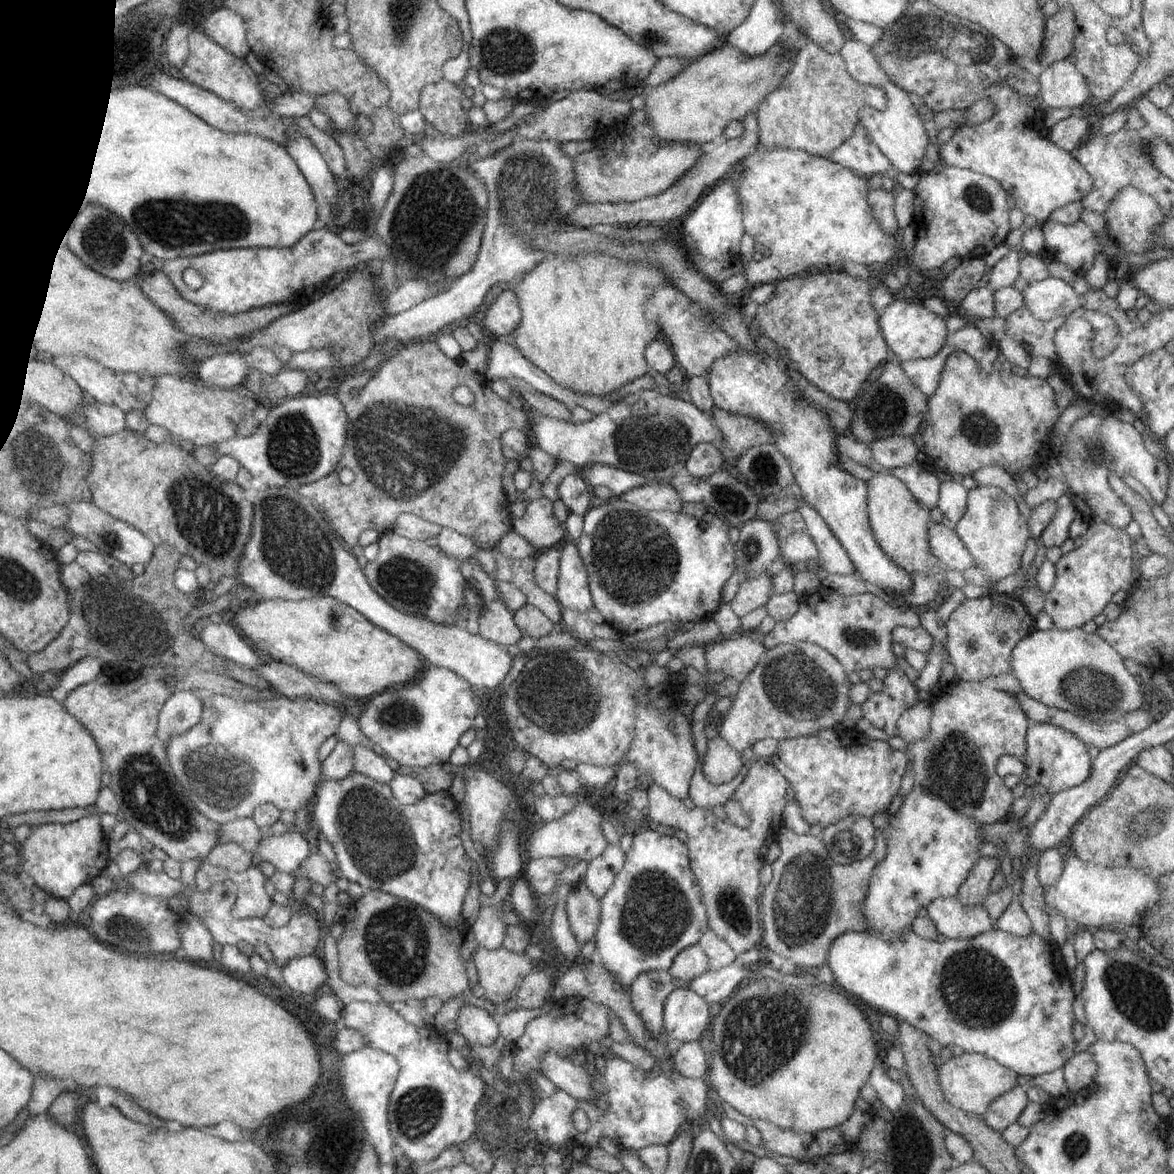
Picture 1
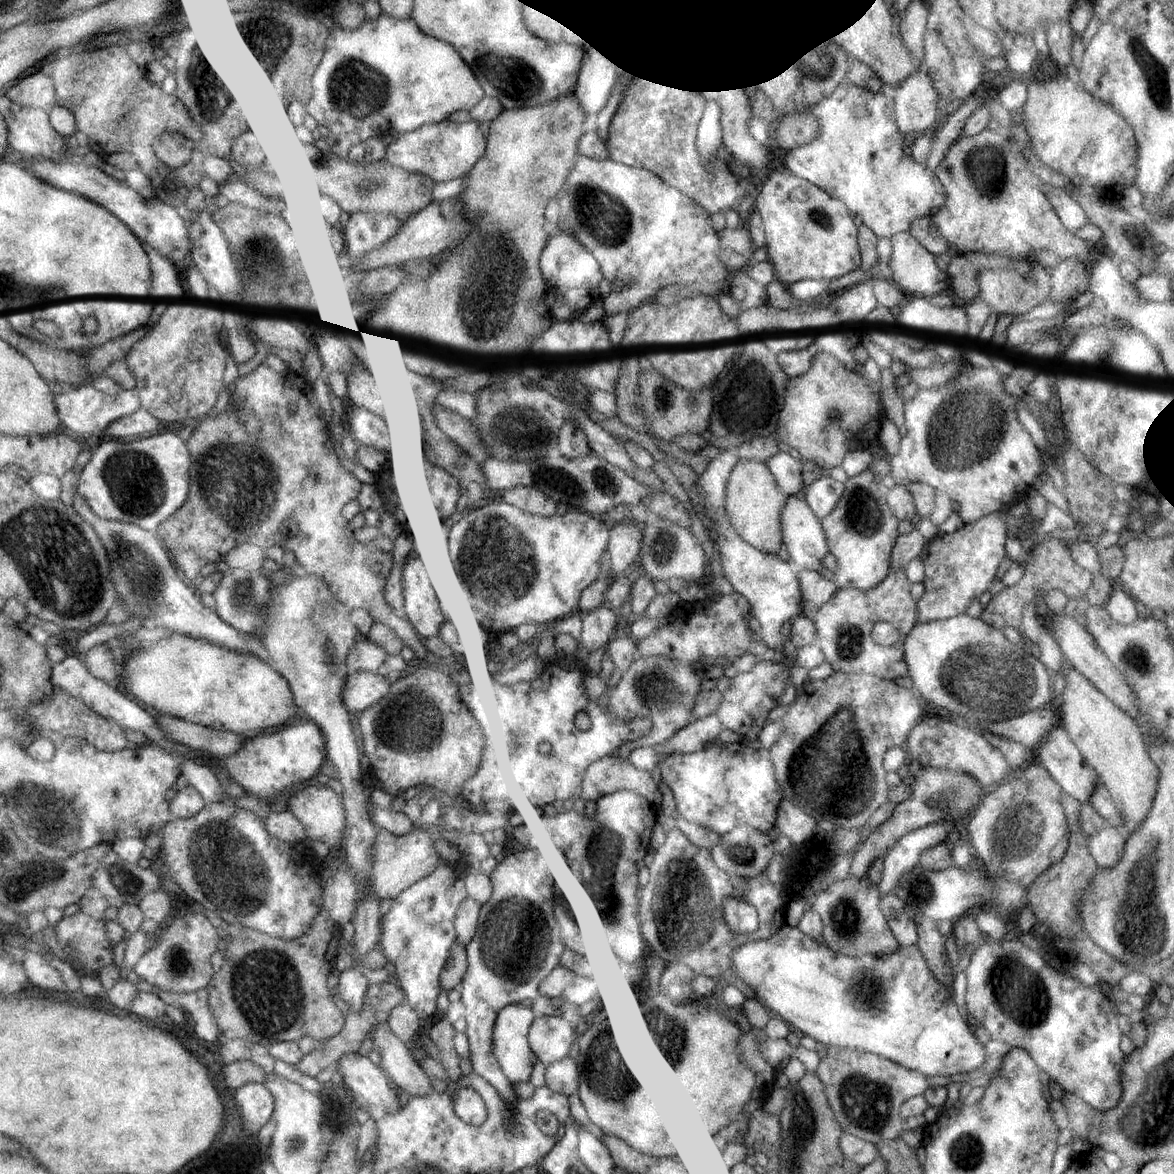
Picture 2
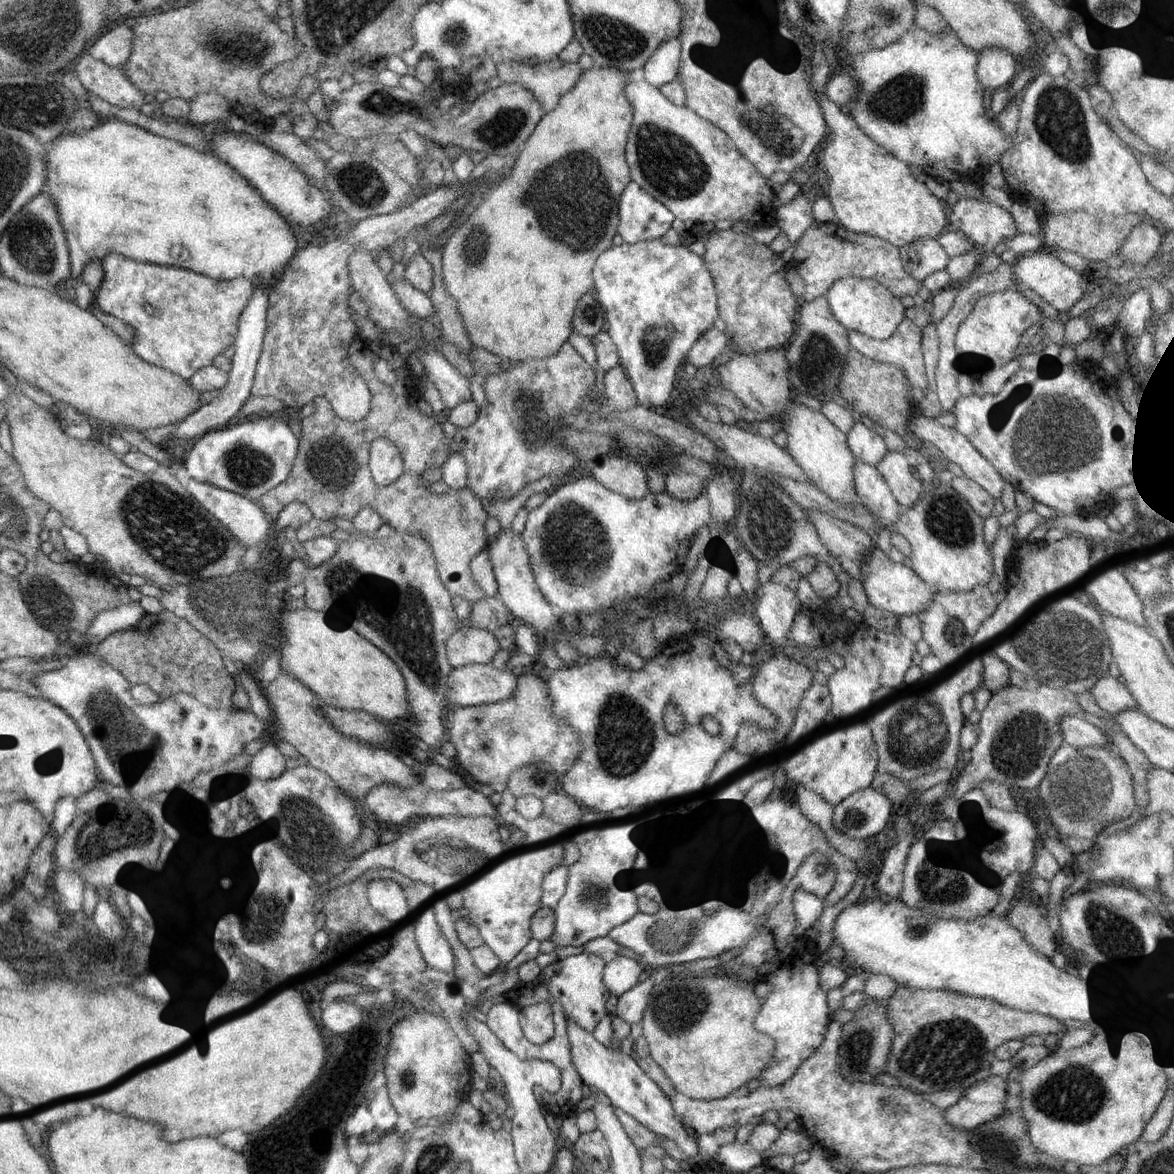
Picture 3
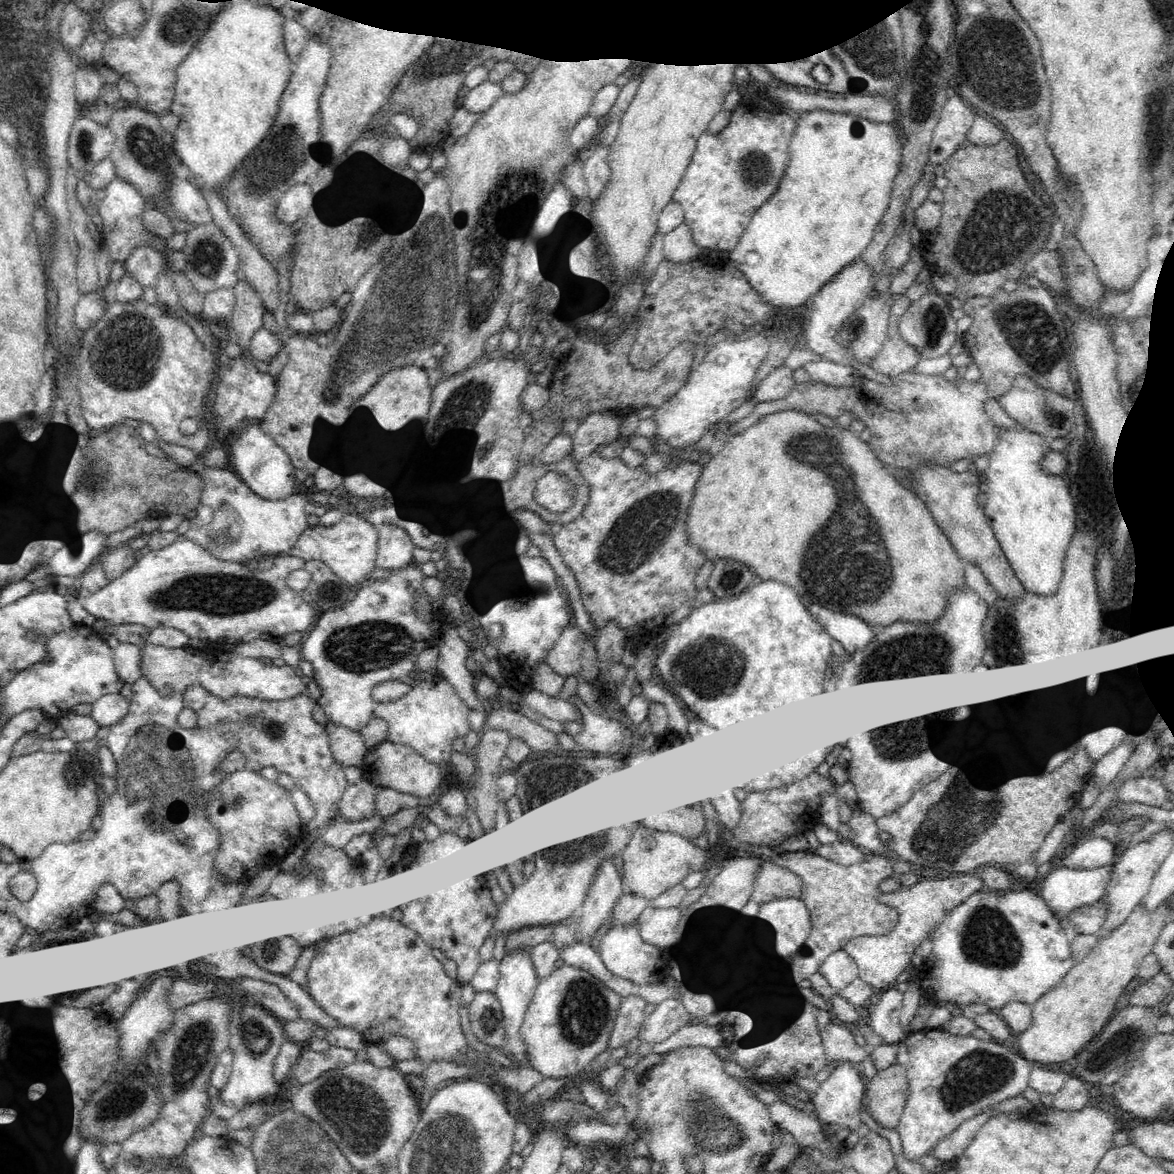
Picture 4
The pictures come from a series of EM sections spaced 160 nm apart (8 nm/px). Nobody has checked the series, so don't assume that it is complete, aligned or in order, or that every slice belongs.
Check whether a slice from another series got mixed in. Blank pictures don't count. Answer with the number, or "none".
none

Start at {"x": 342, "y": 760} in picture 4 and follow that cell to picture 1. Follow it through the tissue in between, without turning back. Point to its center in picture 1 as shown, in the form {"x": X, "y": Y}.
{"x": 722, "y": 763}

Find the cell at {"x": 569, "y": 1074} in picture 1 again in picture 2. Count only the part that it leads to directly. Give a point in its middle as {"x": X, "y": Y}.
{"x": 398, "y": 1064}

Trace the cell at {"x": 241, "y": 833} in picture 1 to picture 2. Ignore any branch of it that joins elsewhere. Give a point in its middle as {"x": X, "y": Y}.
{"x": 31, "y": 887}

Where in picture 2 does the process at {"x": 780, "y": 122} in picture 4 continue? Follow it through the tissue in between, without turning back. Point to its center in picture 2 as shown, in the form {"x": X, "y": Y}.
{"x": 118, "y": 314}

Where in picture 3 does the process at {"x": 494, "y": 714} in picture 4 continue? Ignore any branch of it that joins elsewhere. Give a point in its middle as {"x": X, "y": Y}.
{"x": 717, "y": 583}

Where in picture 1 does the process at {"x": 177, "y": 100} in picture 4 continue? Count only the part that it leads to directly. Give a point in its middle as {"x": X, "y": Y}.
{"x": 25, "y": 755}

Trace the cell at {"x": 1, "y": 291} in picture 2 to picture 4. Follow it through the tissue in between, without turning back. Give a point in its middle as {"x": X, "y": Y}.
{"x": 841, "y": 166}

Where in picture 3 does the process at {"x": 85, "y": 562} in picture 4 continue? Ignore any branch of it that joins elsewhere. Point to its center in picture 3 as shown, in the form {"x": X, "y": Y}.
{"x": 439, "y": 953}

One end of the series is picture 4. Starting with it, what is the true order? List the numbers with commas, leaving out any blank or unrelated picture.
4, 3, 2, 1

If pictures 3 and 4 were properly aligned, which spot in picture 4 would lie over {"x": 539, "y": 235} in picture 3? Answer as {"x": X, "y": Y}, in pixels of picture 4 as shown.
{"x": 808, "y": 522}

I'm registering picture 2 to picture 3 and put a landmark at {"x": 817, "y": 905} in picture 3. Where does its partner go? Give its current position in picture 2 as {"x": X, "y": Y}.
{"x": 743, "y": 944}

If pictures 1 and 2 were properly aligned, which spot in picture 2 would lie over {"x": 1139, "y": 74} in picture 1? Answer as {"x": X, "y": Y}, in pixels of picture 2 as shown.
{"x": 991, "y": 82}

